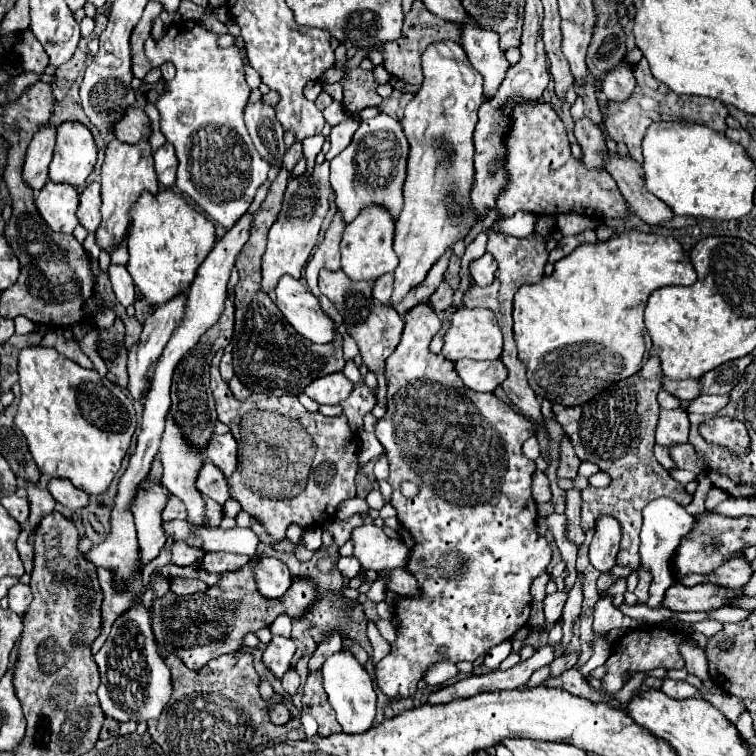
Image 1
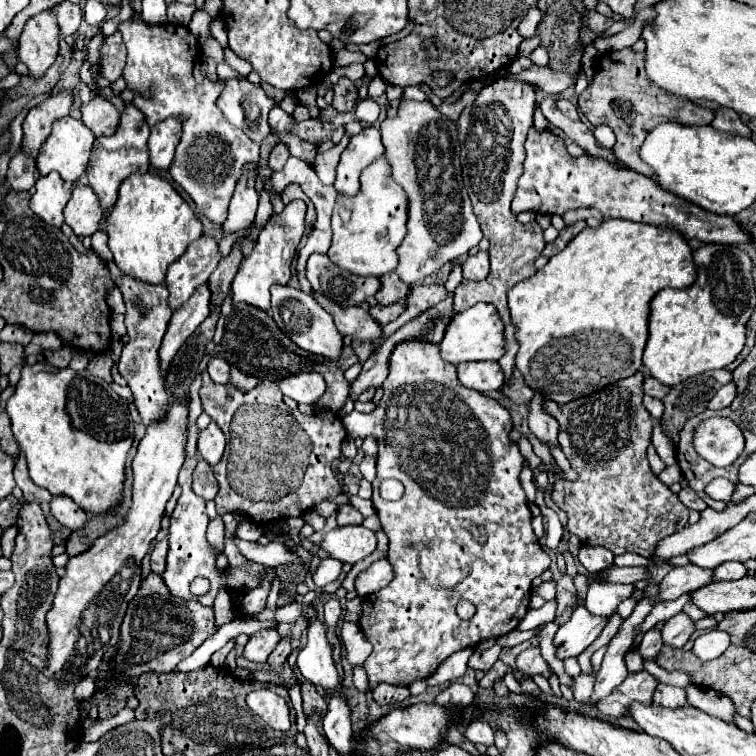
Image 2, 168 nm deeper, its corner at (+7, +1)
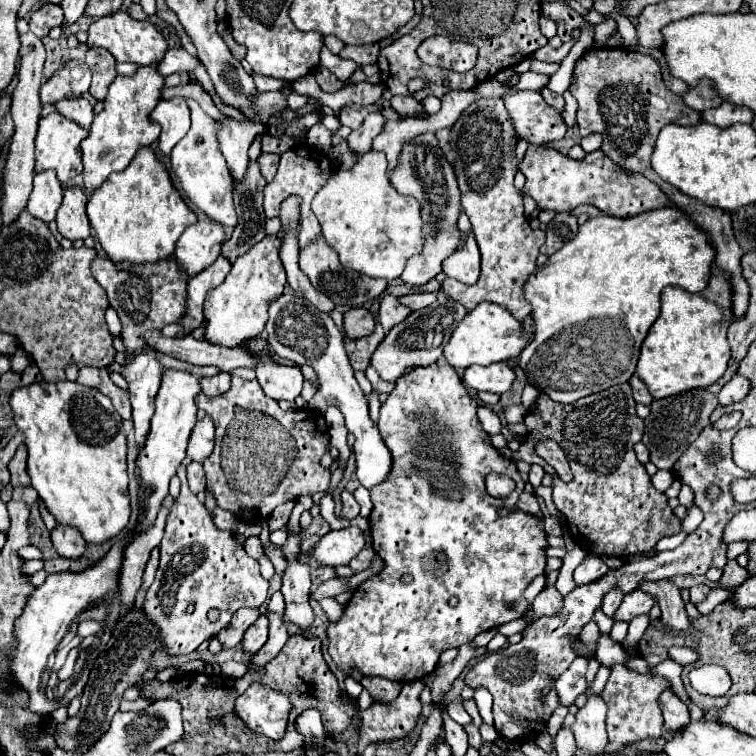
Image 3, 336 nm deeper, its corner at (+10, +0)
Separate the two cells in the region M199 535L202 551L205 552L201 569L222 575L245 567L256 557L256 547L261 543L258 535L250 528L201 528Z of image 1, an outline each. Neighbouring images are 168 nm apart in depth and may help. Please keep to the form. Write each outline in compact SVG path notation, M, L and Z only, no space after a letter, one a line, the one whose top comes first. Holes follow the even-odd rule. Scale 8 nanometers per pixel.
M235 526L232 528L201 528L199 535L203 552L227 551L256 557L256 547L261 543L258 535L250 528Z
M227 551L205 552L199 567L210 573L222 575L223 573L242 569L249 561L251 561L251 557L239 553Z

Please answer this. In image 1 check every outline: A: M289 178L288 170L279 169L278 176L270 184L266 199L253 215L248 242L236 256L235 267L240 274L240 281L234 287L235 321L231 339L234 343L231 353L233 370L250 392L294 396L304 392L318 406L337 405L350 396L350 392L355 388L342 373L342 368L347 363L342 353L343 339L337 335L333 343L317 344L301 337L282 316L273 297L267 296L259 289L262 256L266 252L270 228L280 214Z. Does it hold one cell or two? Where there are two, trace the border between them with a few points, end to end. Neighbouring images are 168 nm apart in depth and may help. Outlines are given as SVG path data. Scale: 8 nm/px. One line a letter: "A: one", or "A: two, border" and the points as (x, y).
A: two, border (341, 372), (332, 372), (318, 376), (303, 391)

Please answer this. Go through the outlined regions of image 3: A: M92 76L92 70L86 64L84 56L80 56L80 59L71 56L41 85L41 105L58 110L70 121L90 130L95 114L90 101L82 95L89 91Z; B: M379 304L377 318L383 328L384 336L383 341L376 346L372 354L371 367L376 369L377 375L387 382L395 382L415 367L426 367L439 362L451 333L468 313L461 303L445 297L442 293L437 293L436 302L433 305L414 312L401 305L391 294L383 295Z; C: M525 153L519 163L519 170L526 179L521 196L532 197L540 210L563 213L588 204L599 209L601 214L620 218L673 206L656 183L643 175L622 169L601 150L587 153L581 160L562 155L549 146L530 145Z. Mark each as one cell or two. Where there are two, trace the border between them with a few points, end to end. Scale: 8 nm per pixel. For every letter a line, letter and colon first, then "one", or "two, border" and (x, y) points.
A: two, border (81, 96), (63, 98), (58, 100), (52, 107)
B: two, border (413, 312), (398, 323), (384, 333)
C: one

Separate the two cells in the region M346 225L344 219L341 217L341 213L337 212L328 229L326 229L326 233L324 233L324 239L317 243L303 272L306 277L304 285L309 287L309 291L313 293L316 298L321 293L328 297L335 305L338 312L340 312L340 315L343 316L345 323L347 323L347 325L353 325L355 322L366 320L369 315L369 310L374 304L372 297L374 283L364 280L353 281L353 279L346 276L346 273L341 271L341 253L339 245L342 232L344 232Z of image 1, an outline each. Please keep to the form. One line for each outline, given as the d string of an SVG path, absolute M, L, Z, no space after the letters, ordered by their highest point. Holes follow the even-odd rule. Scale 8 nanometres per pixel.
M337 212L328 229L326 229L326 233L324 233L324 239L317 243L310 260L306 263L303 270L306 277L304 285L309 287L309 291L316 298L320 294L318 285L319 271L323 268L328 270L341 269L339 245L346 225L344 219L341 217L341 213Z
M341 269L319 271L318 285L322 293L335 305L347 325L366 320L374 304L373 282L353 281Z

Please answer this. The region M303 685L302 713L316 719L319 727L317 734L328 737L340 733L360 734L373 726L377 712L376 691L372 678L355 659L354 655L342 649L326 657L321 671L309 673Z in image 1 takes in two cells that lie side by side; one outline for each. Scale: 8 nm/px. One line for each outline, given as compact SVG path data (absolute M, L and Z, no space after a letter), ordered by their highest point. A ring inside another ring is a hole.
M342 649L330 657L326 657L321 666L323 689L332 709L334 709L336 721L342 726L342 732L360 734L368 731L373 726L377 712L376 691L372 678L355 659L354 655L346 649Z
M321 671L309 673L303 685L302 713L316 719L319 727L317 734L320 737L340 734L342 726L336 721L334 709L330 706L326 690L323 689Z

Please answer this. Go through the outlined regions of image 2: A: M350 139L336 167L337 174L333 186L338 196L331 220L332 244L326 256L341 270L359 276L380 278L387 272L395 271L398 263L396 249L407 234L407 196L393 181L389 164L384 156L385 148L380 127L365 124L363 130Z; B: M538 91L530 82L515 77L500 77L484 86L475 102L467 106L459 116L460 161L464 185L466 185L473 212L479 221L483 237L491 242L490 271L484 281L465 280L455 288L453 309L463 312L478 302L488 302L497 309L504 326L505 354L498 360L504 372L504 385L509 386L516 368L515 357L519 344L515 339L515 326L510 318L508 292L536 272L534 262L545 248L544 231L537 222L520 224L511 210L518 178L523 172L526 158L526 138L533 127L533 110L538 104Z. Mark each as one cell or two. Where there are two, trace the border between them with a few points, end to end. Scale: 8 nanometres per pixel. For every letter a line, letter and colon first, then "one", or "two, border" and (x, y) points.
A: two, border (383, 156), (380, 155), (360, 174), (359, 189), (355, 195), (338, 195)
B: one

